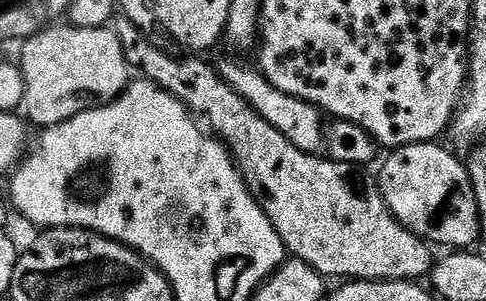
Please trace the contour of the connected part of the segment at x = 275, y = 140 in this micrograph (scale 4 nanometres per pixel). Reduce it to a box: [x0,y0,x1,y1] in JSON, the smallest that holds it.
[115,18,435,282]

